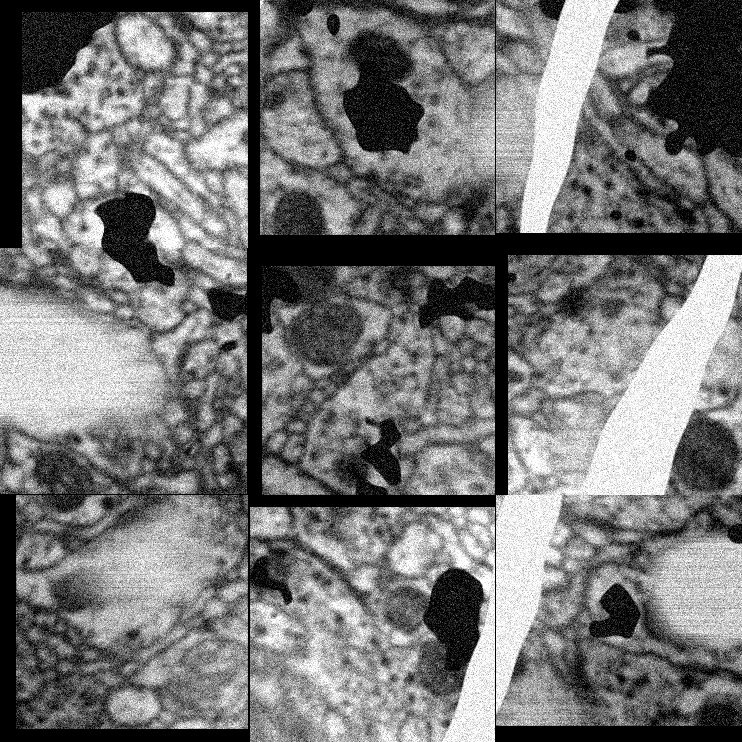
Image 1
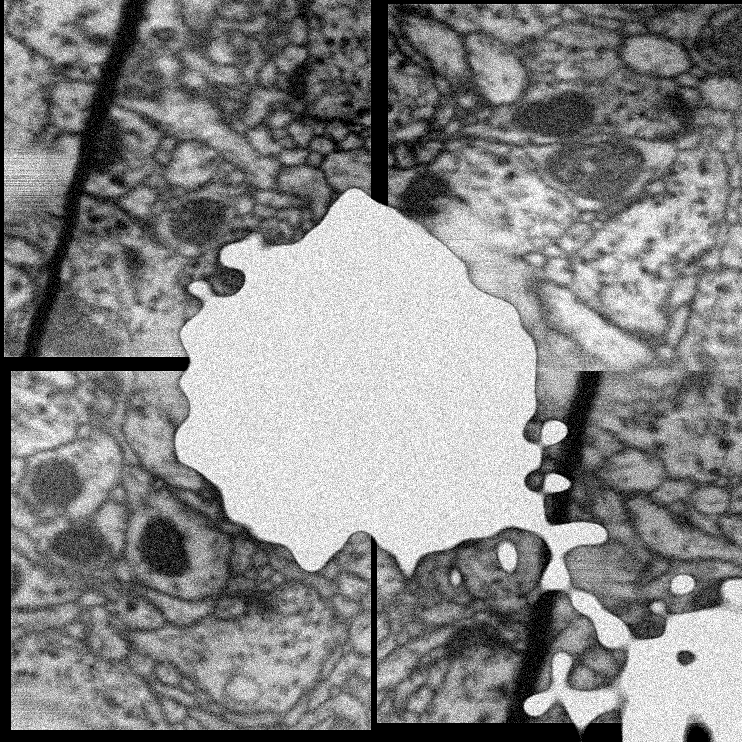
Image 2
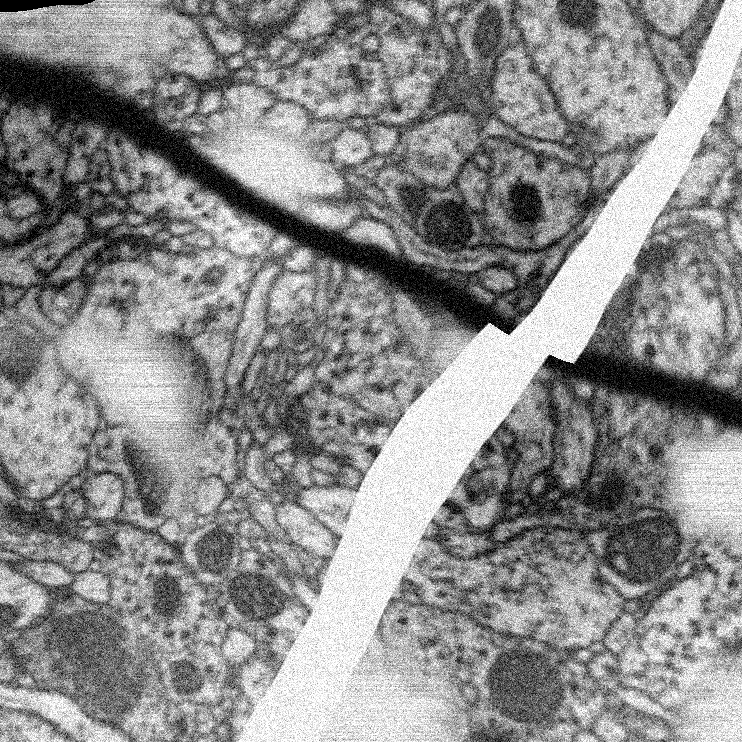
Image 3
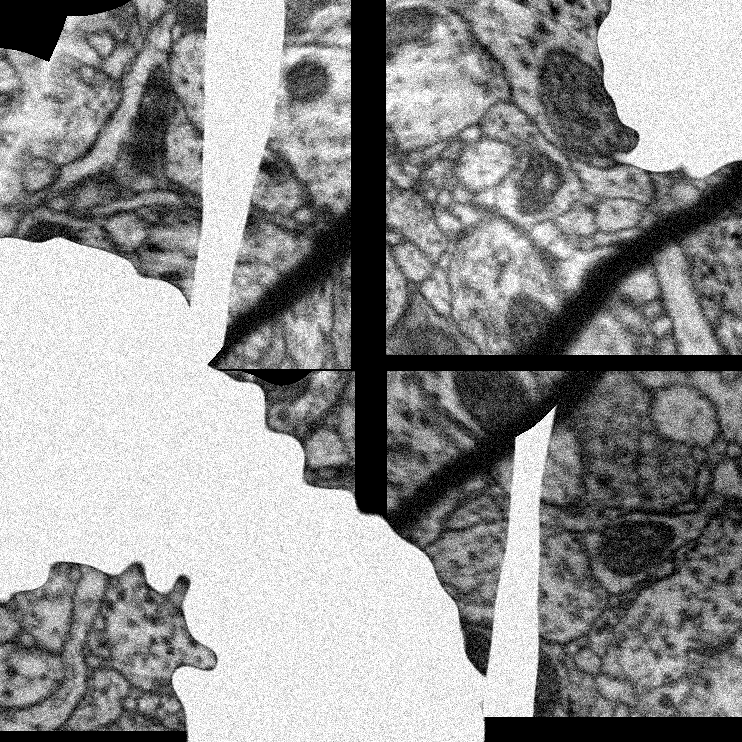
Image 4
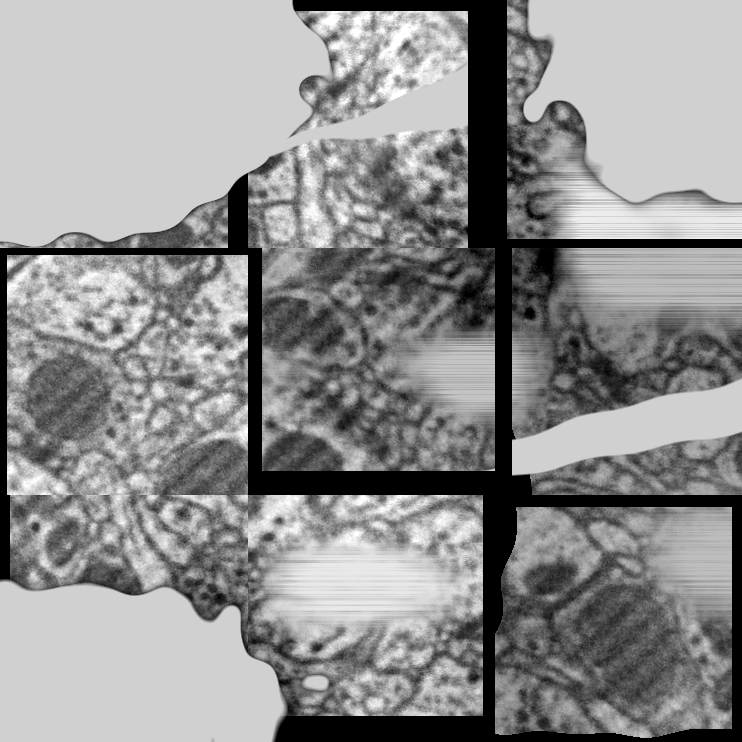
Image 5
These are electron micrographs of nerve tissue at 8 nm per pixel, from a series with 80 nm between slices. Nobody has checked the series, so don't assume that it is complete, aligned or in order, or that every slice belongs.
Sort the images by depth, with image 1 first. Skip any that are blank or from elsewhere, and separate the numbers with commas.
1, 2, 3, 4, 5

